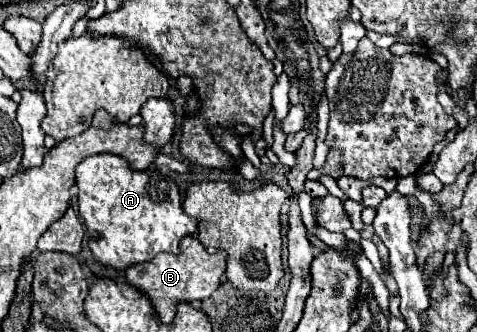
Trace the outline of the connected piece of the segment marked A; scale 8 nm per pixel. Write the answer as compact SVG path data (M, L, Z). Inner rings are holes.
M94 154L76 168L78 214L88 230L88 246L98 262L116 270L148 262L168 252L178 254L182 236L196 234L196 220L182 210L178 186L160 170L134 170L116 154Z

